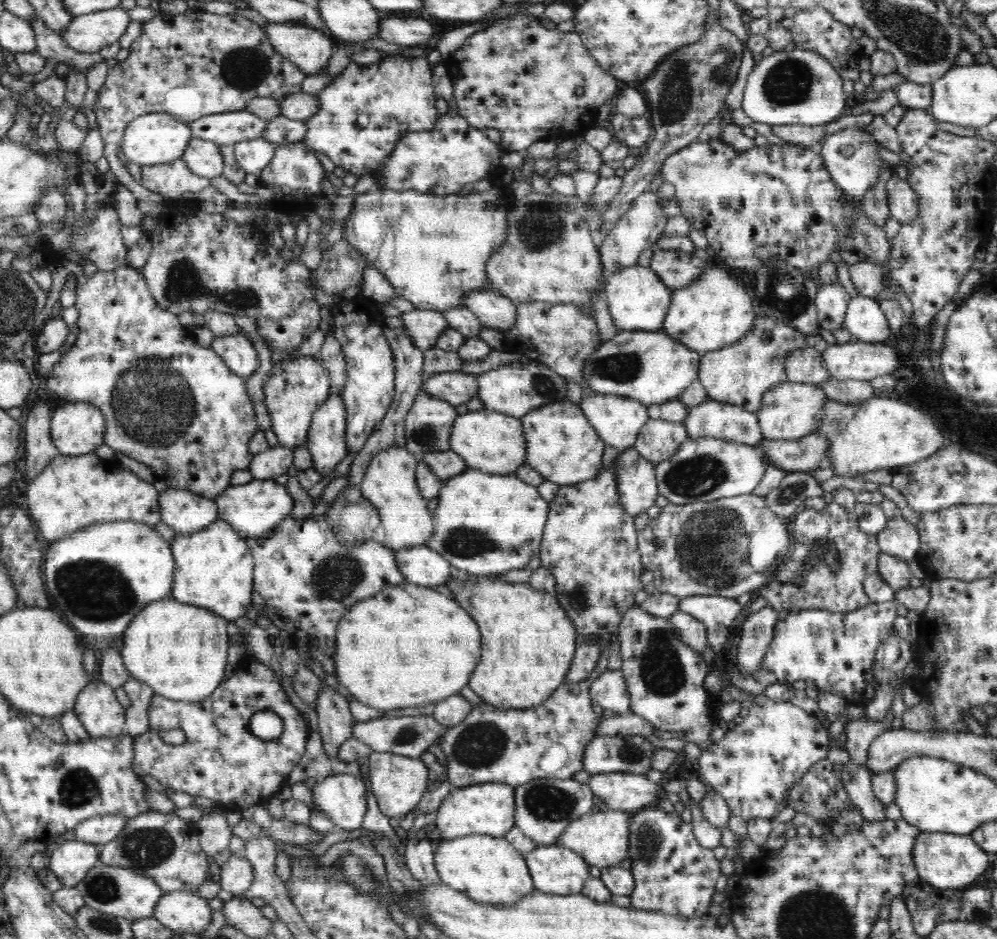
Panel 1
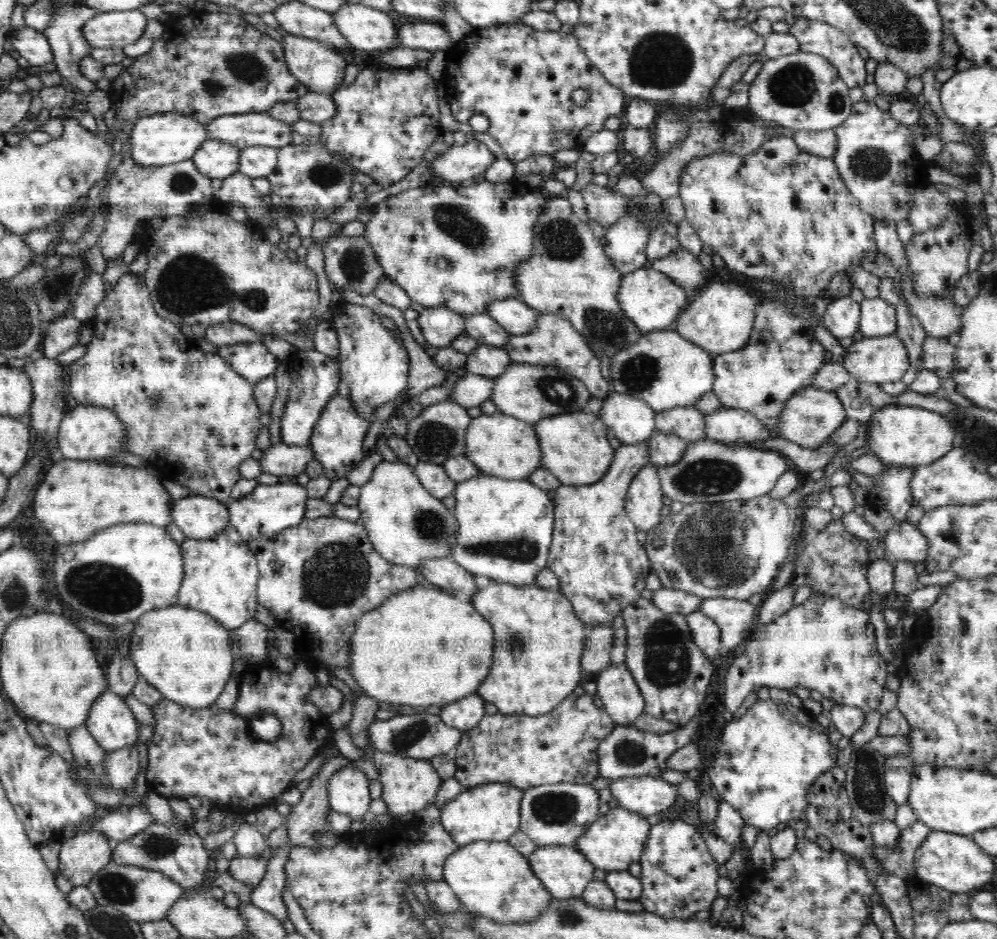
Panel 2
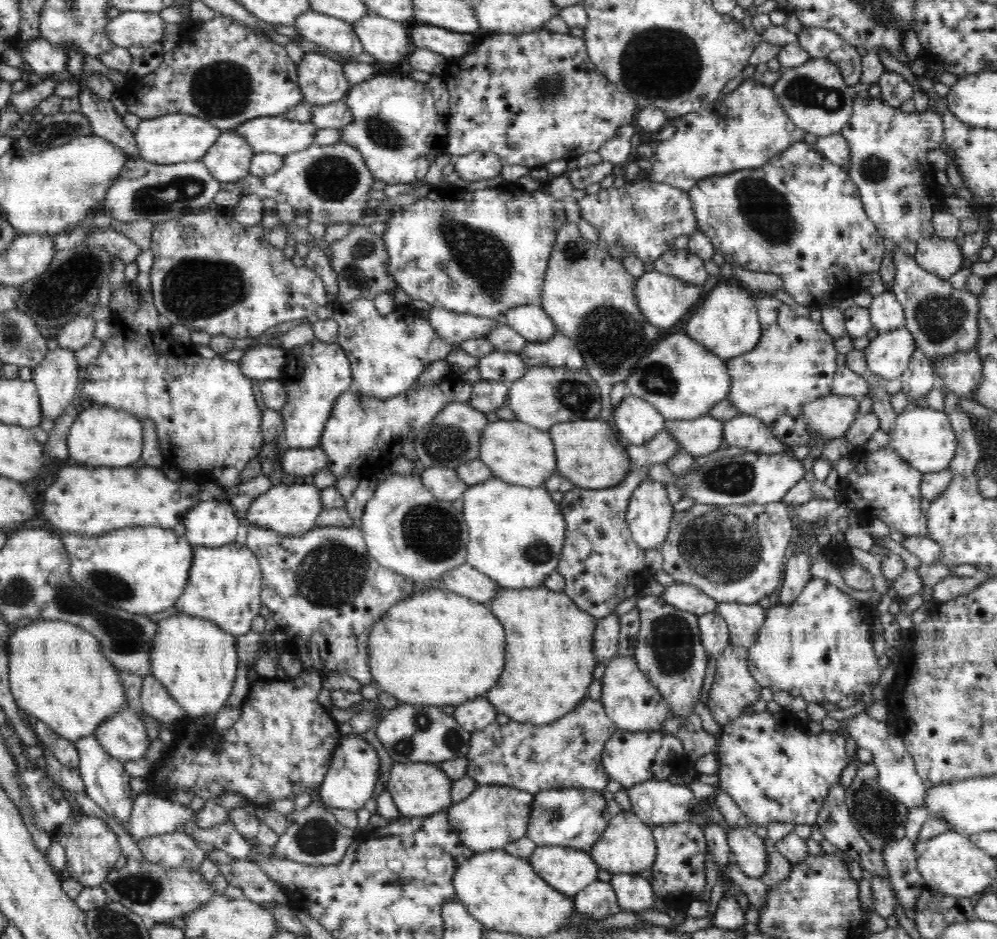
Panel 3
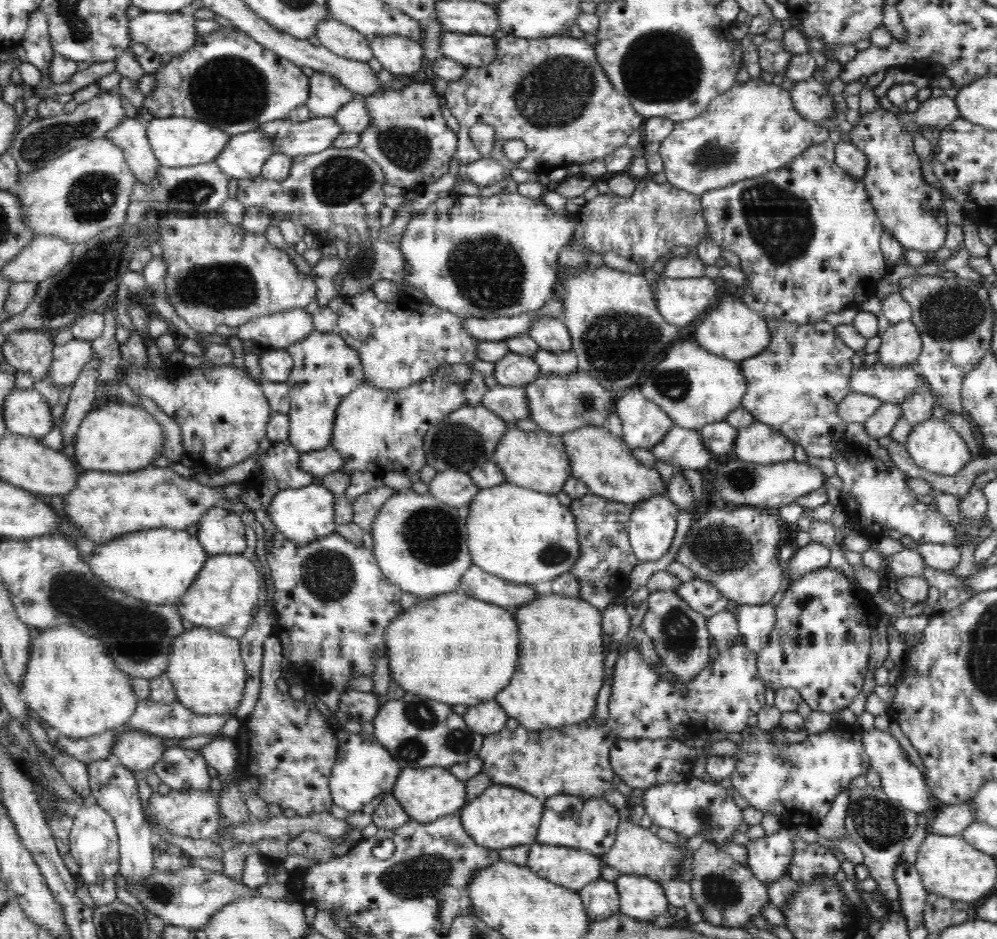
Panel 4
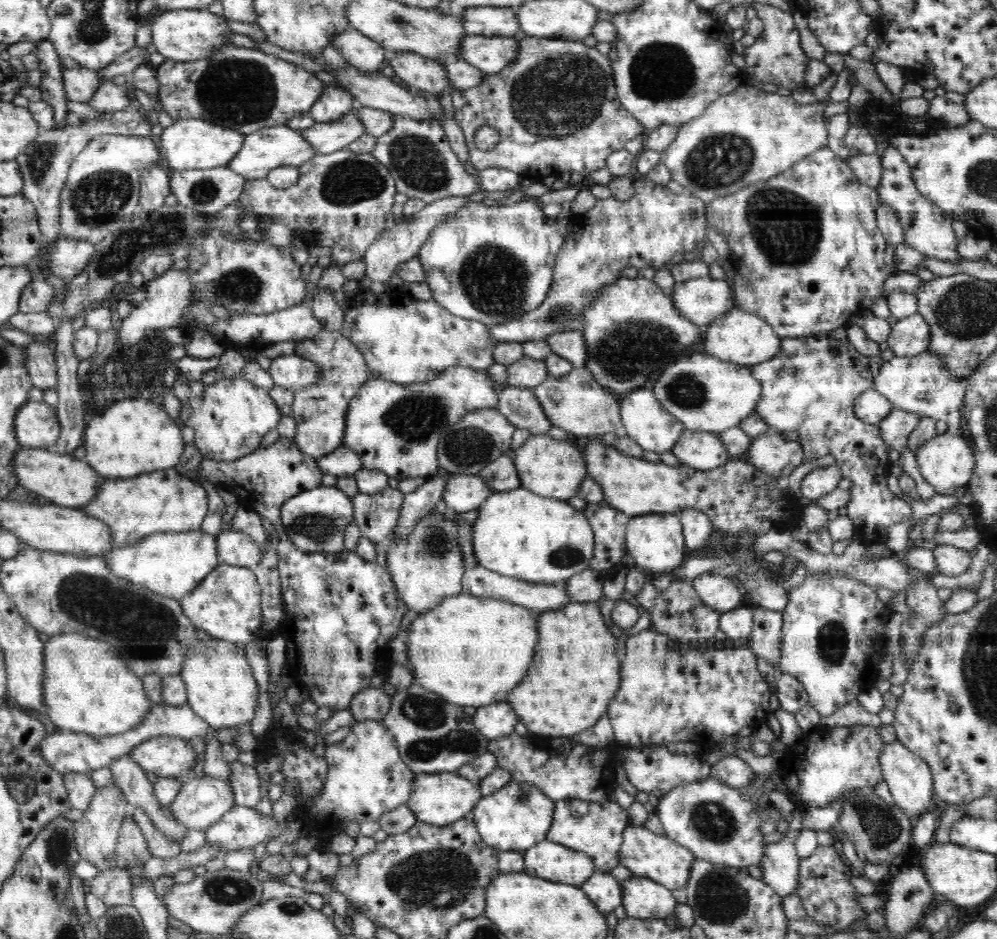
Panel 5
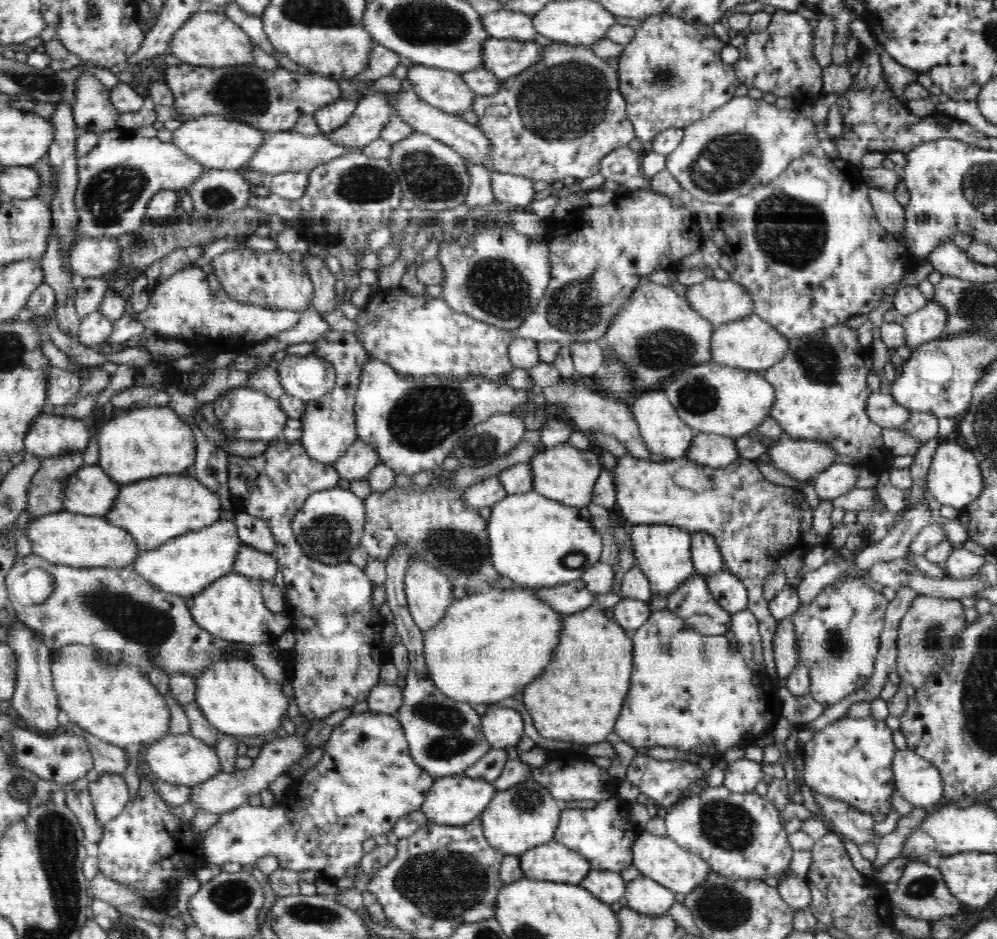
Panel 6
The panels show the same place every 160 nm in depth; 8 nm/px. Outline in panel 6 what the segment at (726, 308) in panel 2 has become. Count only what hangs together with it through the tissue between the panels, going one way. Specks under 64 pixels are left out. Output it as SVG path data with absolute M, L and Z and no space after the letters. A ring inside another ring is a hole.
M754 313L715 327L711 336L711 360L732 368L763 372L782 360L789 351L789 339Z

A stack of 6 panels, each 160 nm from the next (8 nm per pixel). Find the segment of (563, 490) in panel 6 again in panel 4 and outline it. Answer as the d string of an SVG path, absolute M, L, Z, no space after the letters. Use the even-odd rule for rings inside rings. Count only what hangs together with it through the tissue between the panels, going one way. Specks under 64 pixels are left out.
M507 430L504 438L496 445L494 462L500 467L500 471L504 471L506 483L555 495L562 490L566 479L572 476L563 442L560 435L542 430L537 432Z

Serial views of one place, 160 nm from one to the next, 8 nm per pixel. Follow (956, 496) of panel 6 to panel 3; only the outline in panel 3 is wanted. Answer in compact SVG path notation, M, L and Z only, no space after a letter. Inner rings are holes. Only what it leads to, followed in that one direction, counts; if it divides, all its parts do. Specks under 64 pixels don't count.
M908 407L896 420L888 434L888 446L902 459L923 474L940 472L950 467L958 446L958 439L946 412L930 407Z

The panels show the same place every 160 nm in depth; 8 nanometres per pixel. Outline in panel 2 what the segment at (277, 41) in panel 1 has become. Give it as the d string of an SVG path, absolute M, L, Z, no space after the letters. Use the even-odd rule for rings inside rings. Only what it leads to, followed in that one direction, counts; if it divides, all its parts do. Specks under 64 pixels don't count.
M287 33L283 48L288 69L316 93L331 94L342 84L347 62L335 50L318 40Z

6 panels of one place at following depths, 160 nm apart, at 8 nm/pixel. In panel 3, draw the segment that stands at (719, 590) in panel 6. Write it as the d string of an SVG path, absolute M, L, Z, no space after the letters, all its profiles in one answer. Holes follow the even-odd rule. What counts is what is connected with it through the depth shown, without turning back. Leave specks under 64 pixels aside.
M674 582L670 586L665 586L661 595L666 602L676 608L686 610L697 616L714 611L718 604L717 600L704 594L699 588L684 583Z

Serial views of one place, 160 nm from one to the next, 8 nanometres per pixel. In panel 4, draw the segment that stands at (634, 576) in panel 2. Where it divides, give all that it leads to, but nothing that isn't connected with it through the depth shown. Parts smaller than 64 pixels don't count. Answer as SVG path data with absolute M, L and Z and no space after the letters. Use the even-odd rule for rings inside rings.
M672 426L664 440L649 448L656 461L664 461L679 469L698 471L706 468L714 455L705 447L700 430ZM588 493L572 499L568 507L574 515L576 529L580 534L579 558L570 567L570 574L578 579L579 598L603 611L615 604L614 596L623 594L632 568L639 563L631 548L628 533L629 518L634 505L618 503Z

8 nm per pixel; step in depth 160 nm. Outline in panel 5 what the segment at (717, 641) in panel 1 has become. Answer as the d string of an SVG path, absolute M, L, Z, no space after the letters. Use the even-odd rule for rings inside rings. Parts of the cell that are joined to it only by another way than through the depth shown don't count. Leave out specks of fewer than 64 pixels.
M754 606L753 627L748 646L757 656L762 656L777 669L781 657L783 614L762 607Z

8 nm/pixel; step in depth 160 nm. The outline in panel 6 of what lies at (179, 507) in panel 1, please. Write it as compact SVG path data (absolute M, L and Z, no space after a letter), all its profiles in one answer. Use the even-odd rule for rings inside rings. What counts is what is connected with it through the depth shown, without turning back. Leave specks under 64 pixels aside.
M242 543L235 556L232 570L255 581L274 580L279 569L276 557L271 553L260 552Z

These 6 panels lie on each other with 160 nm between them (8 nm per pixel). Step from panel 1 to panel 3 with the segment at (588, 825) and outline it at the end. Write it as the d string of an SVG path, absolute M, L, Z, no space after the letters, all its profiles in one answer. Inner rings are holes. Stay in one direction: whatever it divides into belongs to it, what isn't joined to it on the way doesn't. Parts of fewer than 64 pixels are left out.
M632 811L619 812L610 819L603 835L592 845L588 853L603 871L613 875L639 874L648 870L656 858L657 846L652 826L644 824Z

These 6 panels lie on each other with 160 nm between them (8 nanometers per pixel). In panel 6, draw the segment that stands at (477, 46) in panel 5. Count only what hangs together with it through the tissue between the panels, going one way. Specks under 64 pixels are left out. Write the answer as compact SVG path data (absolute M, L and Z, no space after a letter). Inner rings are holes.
M488 37L483 44L484 69L492 71L502 81L540 62L544 48L542 40L515 41Z

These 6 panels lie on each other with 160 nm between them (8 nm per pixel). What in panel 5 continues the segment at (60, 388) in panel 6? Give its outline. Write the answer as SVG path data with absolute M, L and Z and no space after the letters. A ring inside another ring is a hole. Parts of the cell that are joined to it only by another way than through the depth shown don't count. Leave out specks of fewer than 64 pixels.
M36 336L36 340L23 348L25 367L33 386L42 389L55 389L57 385L57 364L55 353L48 347L45 339Z

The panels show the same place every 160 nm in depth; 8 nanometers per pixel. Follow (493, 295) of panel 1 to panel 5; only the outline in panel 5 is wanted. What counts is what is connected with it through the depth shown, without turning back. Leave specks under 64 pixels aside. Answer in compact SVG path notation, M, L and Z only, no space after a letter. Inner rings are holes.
M582 331L557 332L544 340L552 353L569 360L576 368L584 368L587 350Z

